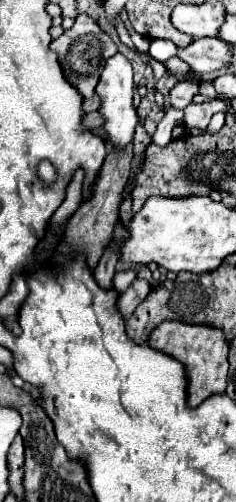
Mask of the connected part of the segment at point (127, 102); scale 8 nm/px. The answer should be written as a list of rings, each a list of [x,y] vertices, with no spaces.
[[[116,53],[112,55],[106,65],[104,65],[104,71],[100,75],[100,81],[96,85],[96,93],[100,95],[102,99],[102,107],[100,107],[100,113],[104,115],[104,129],[108,133],[108,145],[112,147],[120,147],[124,149],[132,137],[134,137],[134,127],[138,123],[138,117],[136,117],[136,109],[132,107],[132,87],[134,87],[134,81],[132,81],[132,65],[130,61],[122,55],[122,53]]]

